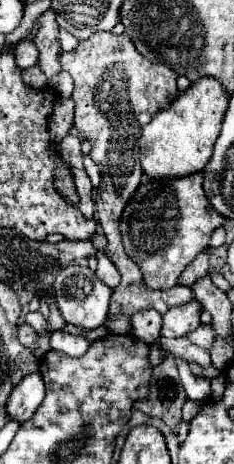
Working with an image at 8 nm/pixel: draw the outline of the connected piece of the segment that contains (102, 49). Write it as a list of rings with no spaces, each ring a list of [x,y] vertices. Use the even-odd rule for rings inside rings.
[[[96,32],[88,40],[78,42],[76,50],[60,52],[58,60],[62,64],[62,70],[74,78],[74,126],[78,128],[80,138],[86,138],[92,144],[90,158],[96,162],[102,174],[102,182],[96,194],[98,198],[94,198],[94,204],[98,220],[110,244],[106,254],[112,258],[112,262],[122,274],[122,282],[114,290],[110,300],[110,316],[132,318],[136,312],[144,308],[154,308],[160,314],[164,314],[172,306],[194,302],[196,296],[186,286],[174,286],[172,294],[144,288],[140,268],[126,256],[118,230],[120,214],[126,202],[132,198],[138,184],[142,182],[142,166],[138,160],[138,140],[142,136],[142,128],[150,122],[154,112],[168,106],[170,94],[176,94],[176,74],[164,64],[148,62],[134,48],[126,34],[116,36],[112,32]]]

